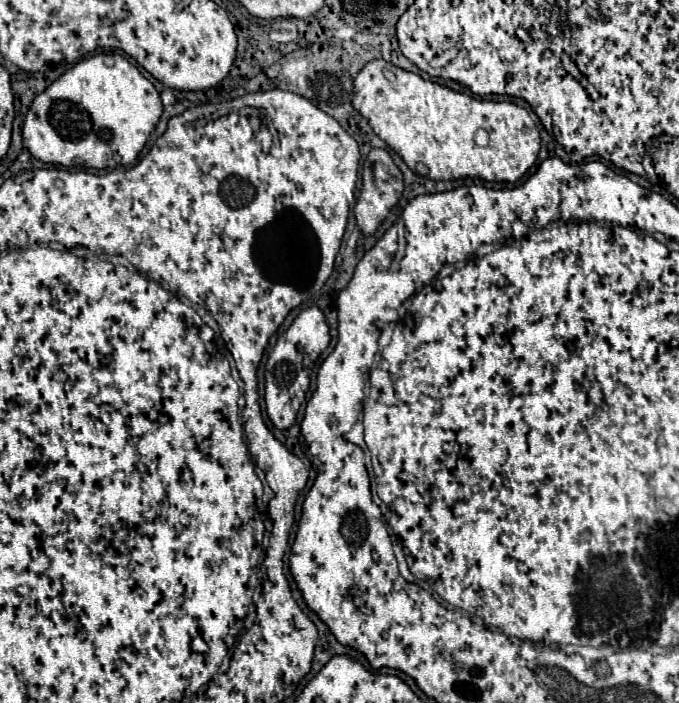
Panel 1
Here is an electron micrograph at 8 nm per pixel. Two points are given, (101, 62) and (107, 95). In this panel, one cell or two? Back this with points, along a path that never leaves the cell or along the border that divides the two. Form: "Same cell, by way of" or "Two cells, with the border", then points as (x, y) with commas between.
Same cell, by way of (107, 77)

